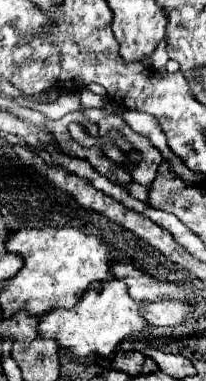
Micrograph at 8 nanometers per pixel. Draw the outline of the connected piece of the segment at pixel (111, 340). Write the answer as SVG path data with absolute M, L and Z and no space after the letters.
M111 279L91 285L73 309L53 309L43 319L39 319L37 335L47 339L55 337L59 347L69 349L75 357L87 359L95 355L109 357L123 337L133 331L143 331L147 327L147 321L139 313L139 303L127 293L127 285L119 279Z

